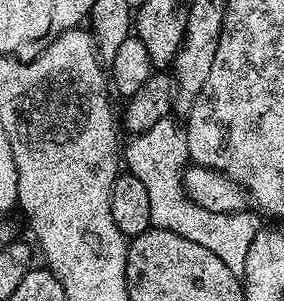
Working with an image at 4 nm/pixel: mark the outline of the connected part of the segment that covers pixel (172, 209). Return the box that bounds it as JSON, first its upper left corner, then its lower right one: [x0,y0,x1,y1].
[123,117,259,275]

